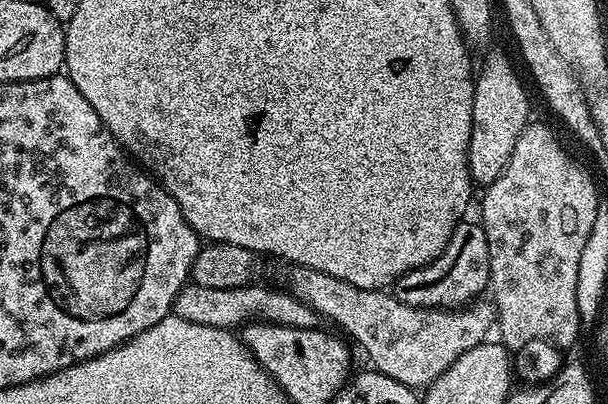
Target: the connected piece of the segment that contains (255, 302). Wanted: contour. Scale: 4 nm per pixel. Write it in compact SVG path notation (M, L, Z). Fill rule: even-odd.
M187 282L175 298L172 315L183 318L185 322L191 321L201 326L215 326L230 330L238 329L250 322L290 325L295 329L322 327L323 318L318 312L311 310L302 300L296 299L291 292L257 285L207 288L207 286Z

